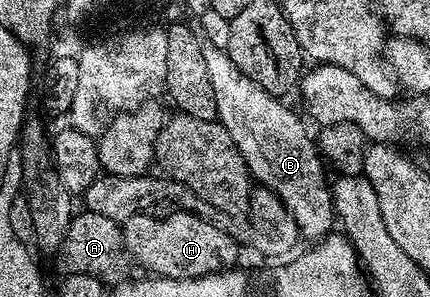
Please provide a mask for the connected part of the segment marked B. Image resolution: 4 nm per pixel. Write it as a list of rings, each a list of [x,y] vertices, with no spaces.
[[[209,44],[204,45],[204,61],[208,67],[208,76],[212,79],[212,92],[216,92],[217,121],[232,136],[236,148],[244,156],[246,167],[251,175],[258,178],[267,189],[274,191],[279,200],[288,208],[288,212],[296,220],[299,235],[303,239],[321,240],[331,233],[336,226],[334,213],[334,195],[331,183],[326,182],[324,159],[318,149],[313,133],[306,131],[306,126],[285,106],[281,97],[268,93],[260,83],[249,78],[238,65],[227,55],[225,50]]]

